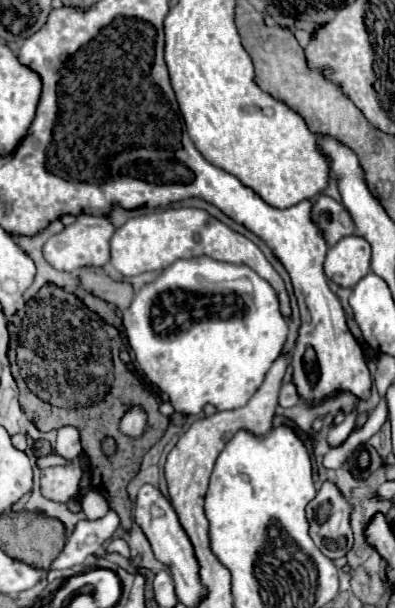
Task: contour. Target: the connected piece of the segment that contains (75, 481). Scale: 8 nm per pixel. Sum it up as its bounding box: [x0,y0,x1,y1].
[41,463,81,503]

